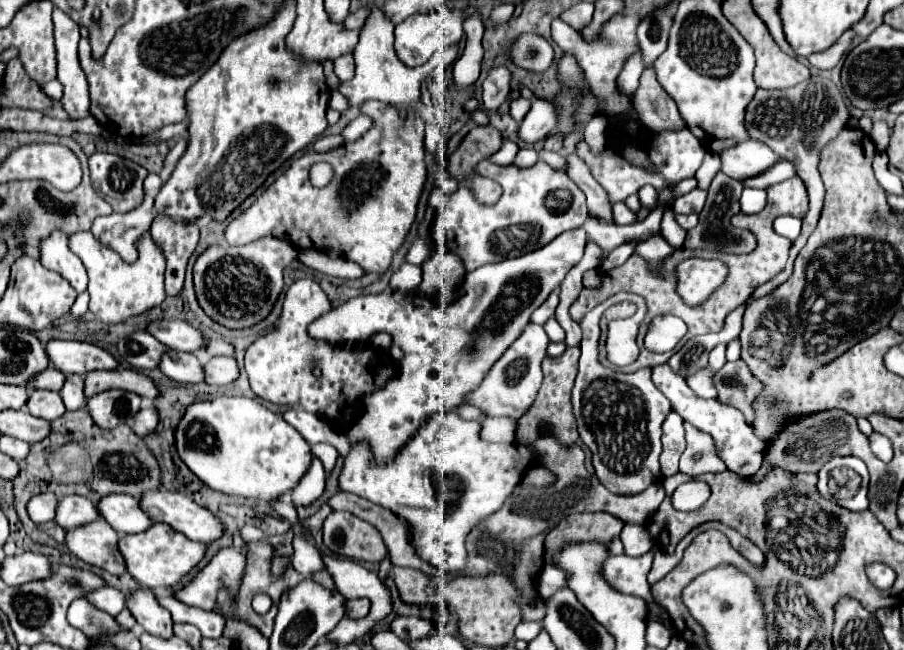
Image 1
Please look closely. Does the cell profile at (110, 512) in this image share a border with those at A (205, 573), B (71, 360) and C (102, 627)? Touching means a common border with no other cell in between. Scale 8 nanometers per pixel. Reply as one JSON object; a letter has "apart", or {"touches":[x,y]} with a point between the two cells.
{"A":"apart","B":"apart","C":"apart"}

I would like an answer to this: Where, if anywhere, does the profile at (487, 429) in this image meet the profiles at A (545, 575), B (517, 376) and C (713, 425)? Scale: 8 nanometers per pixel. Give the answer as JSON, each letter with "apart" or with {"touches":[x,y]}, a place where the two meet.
{"A":"apart","B":{"touches":[502,417]},"C":"apart"}

